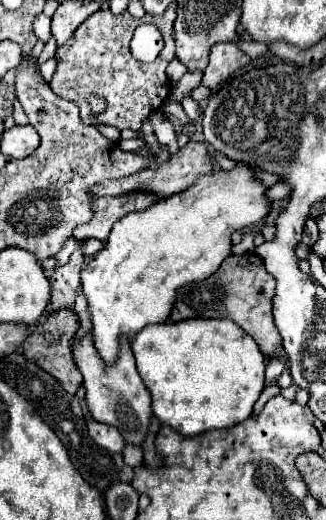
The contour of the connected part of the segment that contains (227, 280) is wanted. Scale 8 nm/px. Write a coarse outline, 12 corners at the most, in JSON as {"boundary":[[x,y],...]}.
{"boundary":[[257,253],[229,255],[181,287],[169,321],[231,319],[265,357],[289,355],[275,279]]}

